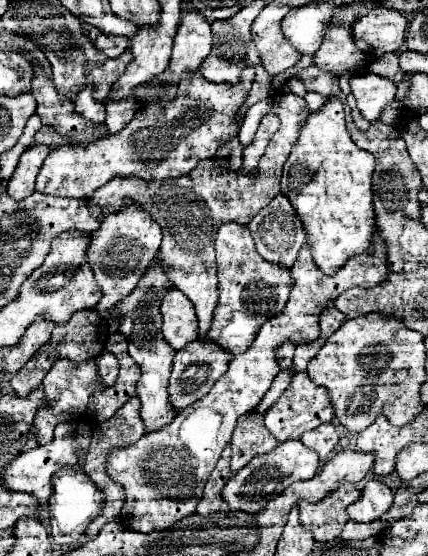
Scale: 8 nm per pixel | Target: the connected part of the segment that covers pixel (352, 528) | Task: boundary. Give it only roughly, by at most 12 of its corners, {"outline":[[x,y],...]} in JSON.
{"outline":[[350,520],[342,540],[365,540],[382,530],[382,520],[370,524]]}

